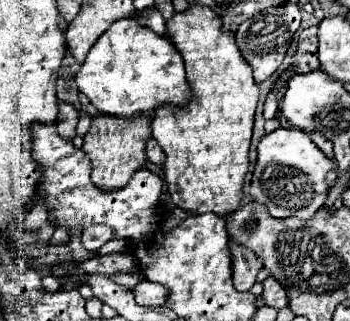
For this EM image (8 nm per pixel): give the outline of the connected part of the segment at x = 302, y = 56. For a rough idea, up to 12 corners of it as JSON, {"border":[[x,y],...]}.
{"border":[[317,27],[303,29],[291,65],[295,73],[319,69]]}

